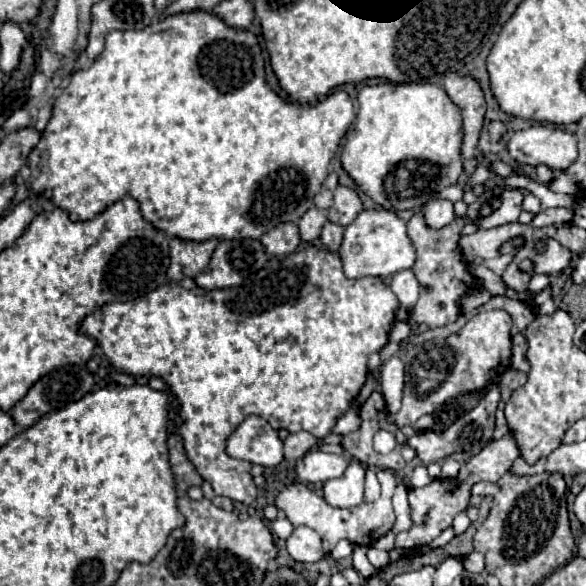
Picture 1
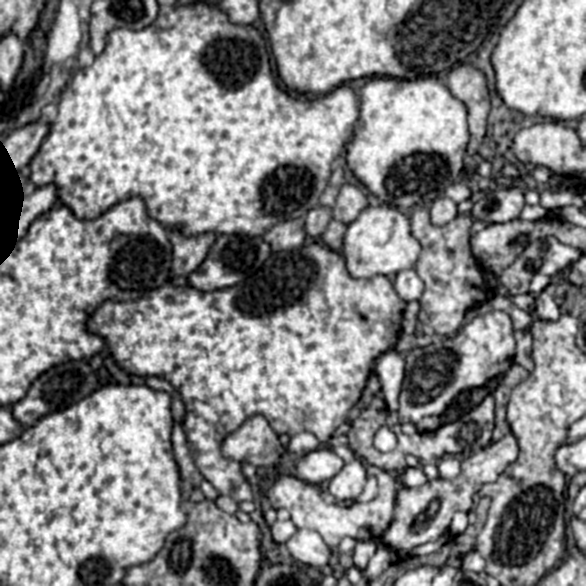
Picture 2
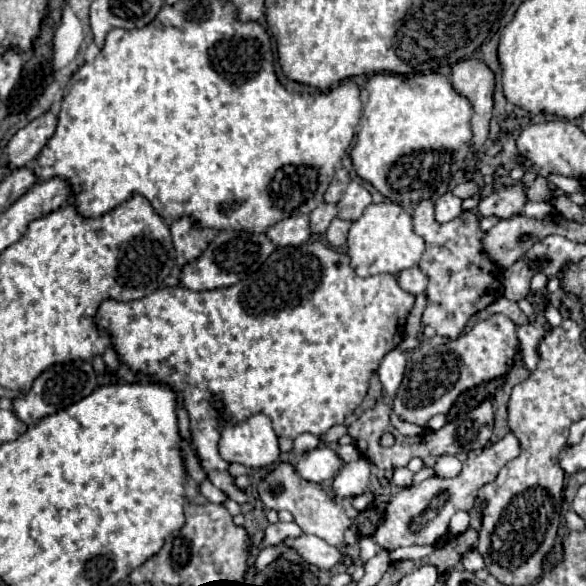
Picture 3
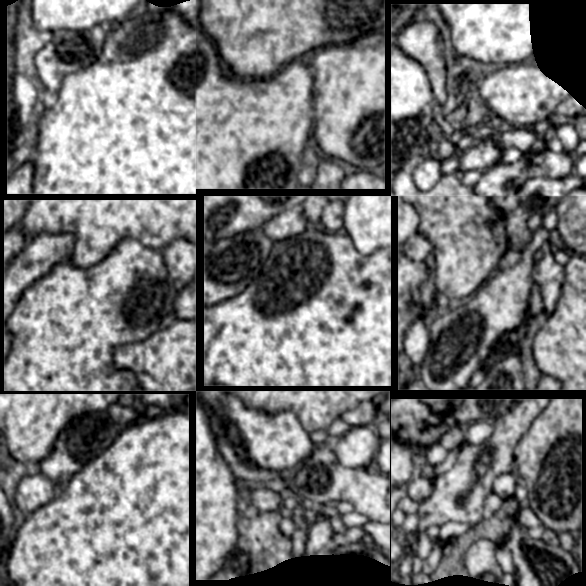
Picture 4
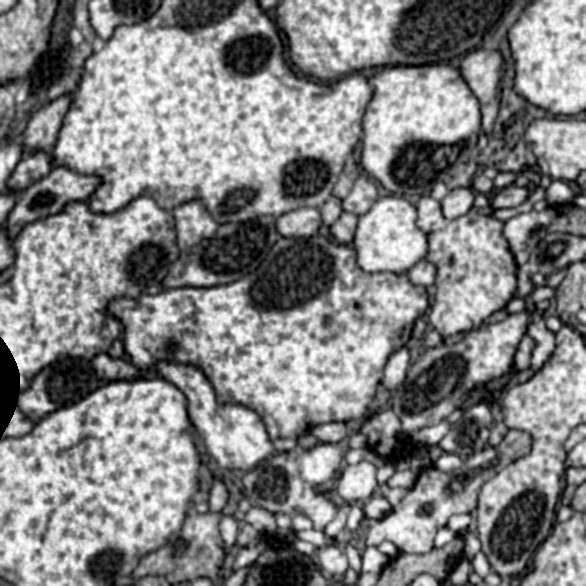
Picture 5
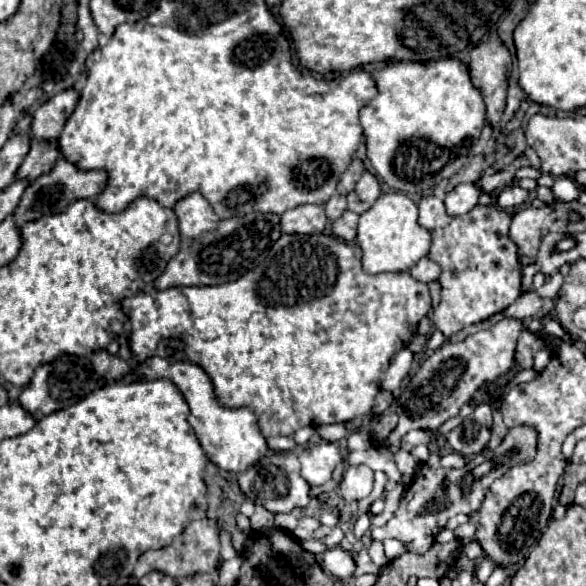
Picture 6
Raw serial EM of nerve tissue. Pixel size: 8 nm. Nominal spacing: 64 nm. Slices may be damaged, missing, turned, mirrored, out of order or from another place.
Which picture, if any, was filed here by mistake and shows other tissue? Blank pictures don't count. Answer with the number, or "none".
none

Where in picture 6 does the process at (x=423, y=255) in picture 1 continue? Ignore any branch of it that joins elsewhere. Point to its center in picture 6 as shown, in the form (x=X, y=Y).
(x=480, y=278)

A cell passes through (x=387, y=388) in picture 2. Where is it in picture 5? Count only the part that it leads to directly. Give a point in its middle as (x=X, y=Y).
(x=397, y=367)

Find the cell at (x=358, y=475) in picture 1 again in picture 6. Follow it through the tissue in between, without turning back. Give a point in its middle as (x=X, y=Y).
(x=358, y=482)

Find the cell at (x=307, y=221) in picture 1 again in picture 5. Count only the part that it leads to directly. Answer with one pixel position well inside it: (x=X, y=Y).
(x=331, y=212)

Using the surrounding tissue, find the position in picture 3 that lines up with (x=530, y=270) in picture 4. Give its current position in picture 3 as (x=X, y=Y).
(x=522, y=326)

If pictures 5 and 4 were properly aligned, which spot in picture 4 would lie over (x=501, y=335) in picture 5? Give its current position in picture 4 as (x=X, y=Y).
(x=512, y=284)

